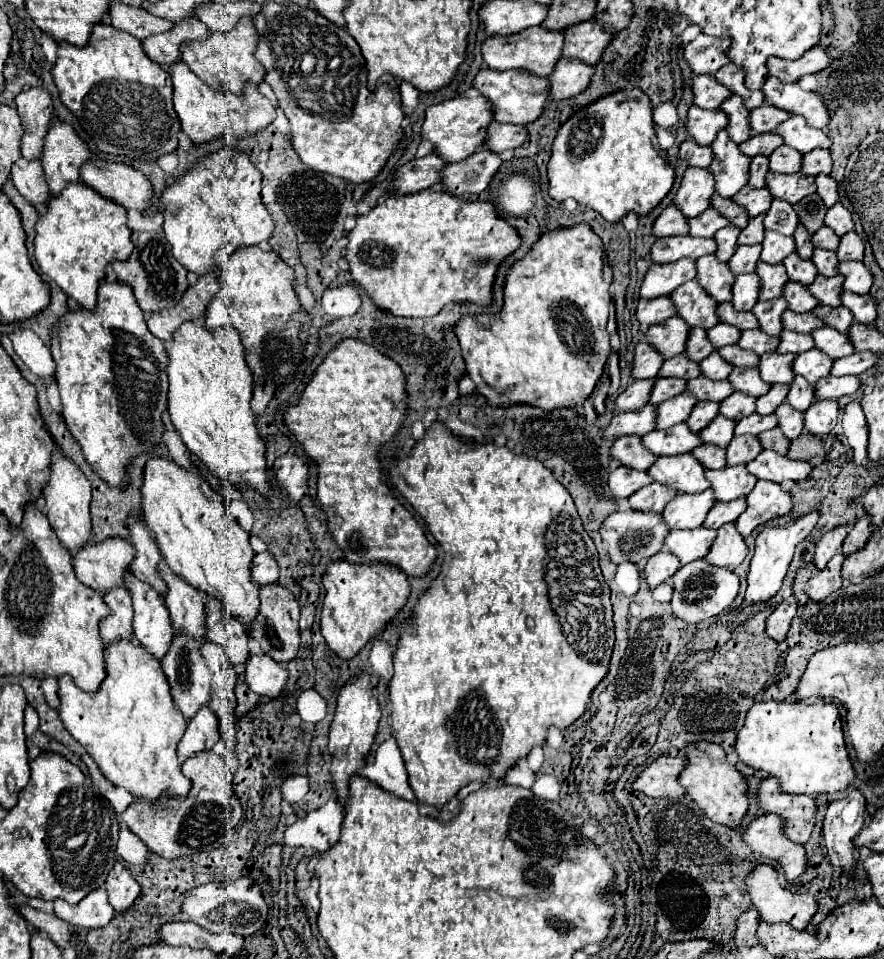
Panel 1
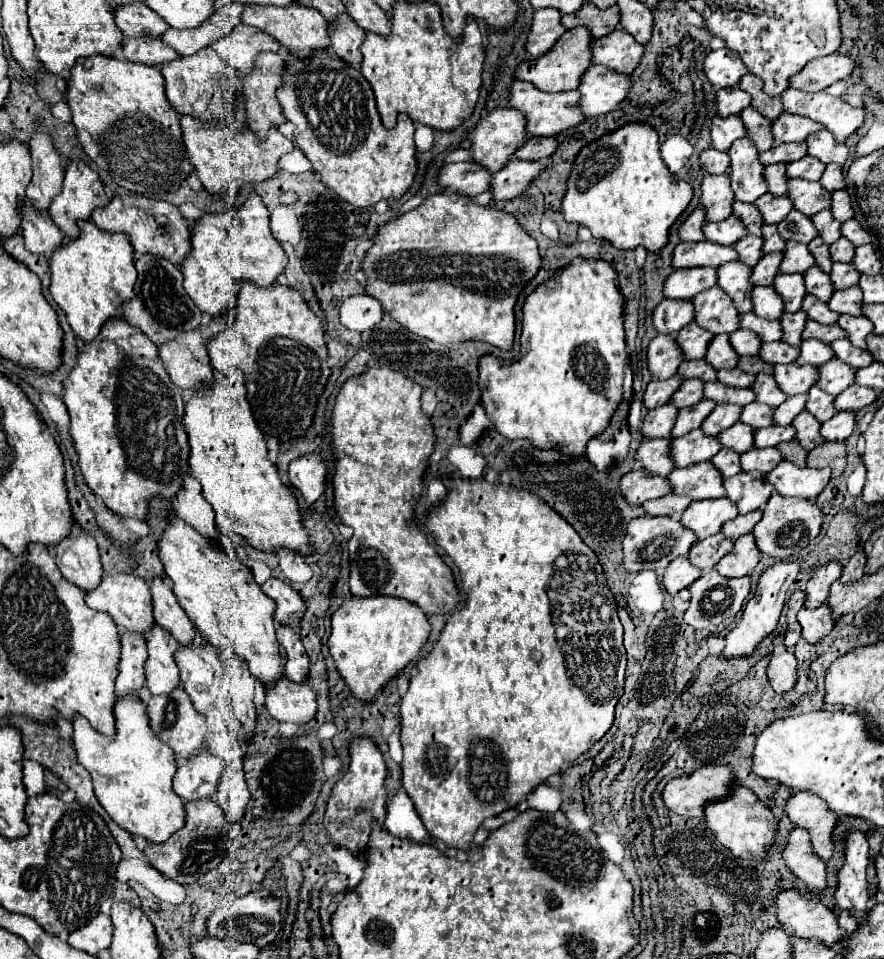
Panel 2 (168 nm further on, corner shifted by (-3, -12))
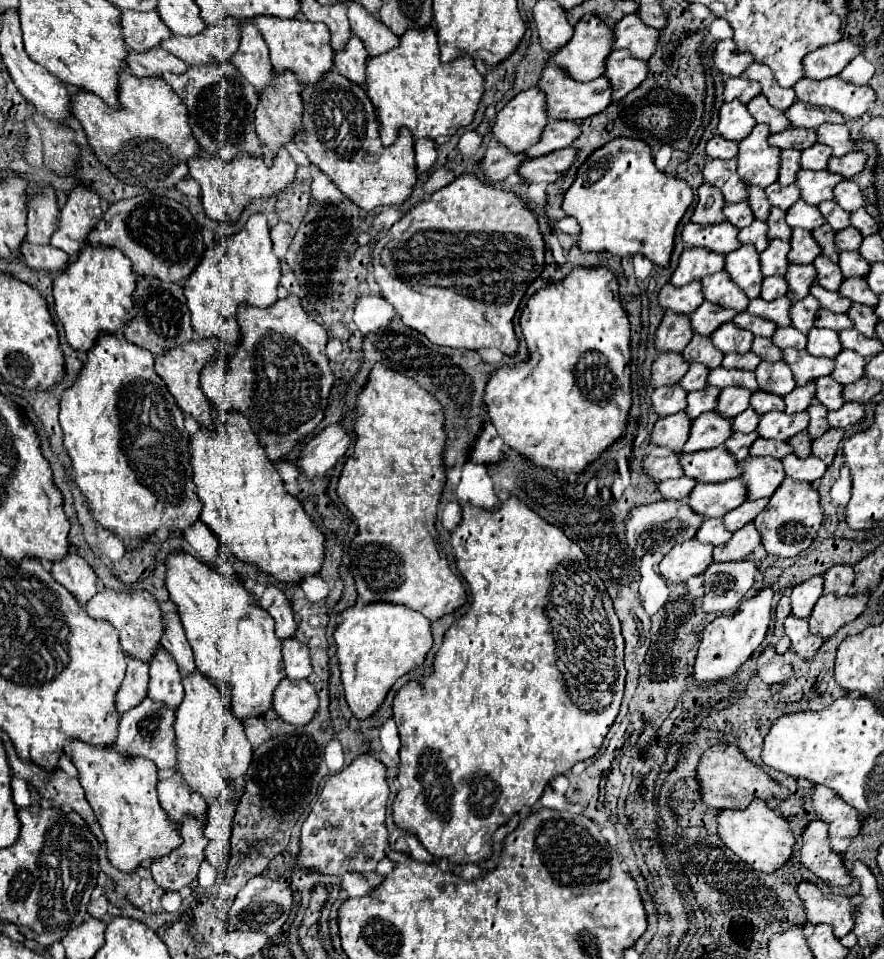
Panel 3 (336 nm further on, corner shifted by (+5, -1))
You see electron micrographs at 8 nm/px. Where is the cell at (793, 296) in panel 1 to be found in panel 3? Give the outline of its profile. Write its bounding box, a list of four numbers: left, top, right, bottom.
[810,283,852,313]

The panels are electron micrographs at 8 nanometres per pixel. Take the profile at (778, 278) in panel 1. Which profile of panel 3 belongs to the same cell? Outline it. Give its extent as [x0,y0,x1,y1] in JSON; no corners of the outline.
[784,265,816,303]

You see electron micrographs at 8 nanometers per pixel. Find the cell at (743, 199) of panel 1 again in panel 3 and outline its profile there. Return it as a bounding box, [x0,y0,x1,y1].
[764,183,800,209]

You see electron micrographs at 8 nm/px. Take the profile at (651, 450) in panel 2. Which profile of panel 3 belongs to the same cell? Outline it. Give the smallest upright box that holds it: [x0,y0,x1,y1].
[650,413,690,451]

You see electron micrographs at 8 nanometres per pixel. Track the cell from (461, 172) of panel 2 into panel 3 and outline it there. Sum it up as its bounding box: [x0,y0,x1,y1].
[478,147,526,183]

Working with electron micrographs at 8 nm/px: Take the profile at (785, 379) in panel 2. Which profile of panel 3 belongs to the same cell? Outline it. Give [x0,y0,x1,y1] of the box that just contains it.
[784,349,832,387]

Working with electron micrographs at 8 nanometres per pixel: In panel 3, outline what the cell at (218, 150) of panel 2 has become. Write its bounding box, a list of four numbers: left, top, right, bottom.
[188,147,296,223]

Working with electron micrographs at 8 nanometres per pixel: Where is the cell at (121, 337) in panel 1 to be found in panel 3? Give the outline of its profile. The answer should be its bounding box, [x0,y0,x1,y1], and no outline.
[60,333,202,549]

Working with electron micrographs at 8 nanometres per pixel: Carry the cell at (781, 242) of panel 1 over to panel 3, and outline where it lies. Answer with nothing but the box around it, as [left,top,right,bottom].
[790,229,820,263]

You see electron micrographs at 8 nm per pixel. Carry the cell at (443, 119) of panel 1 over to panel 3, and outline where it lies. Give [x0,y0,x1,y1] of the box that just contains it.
[492,87,548,153]

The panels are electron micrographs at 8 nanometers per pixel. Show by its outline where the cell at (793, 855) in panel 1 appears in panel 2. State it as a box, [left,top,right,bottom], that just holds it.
[784,828,826,894]

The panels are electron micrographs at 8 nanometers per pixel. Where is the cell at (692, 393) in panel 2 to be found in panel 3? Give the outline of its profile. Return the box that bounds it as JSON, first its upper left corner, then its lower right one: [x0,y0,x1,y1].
[680,363,708,391]

